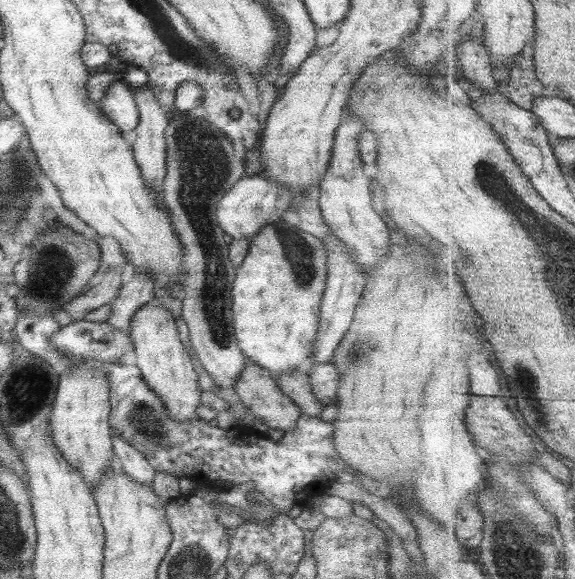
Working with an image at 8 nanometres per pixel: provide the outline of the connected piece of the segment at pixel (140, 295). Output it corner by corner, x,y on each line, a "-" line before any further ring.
124,268
121,275
122,286
110,303
107,323
117,331
128,335
131,315
140,305
153,302
156,283
141,270

